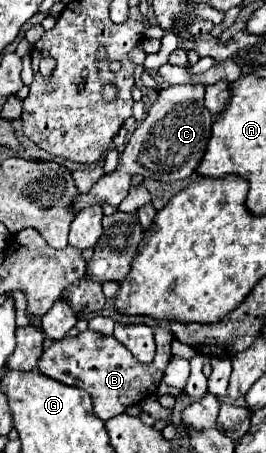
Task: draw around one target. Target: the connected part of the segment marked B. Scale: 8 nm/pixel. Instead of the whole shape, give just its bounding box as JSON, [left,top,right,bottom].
[39,327,173,421]

